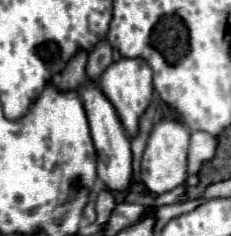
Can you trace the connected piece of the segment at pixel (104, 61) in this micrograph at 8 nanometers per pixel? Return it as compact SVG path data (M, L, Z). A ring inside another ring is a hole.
M104 39L94 45L94 49L88 55L88 65L86 65L86 77L92 81L98 81L102 71L112 63L112 47Z

